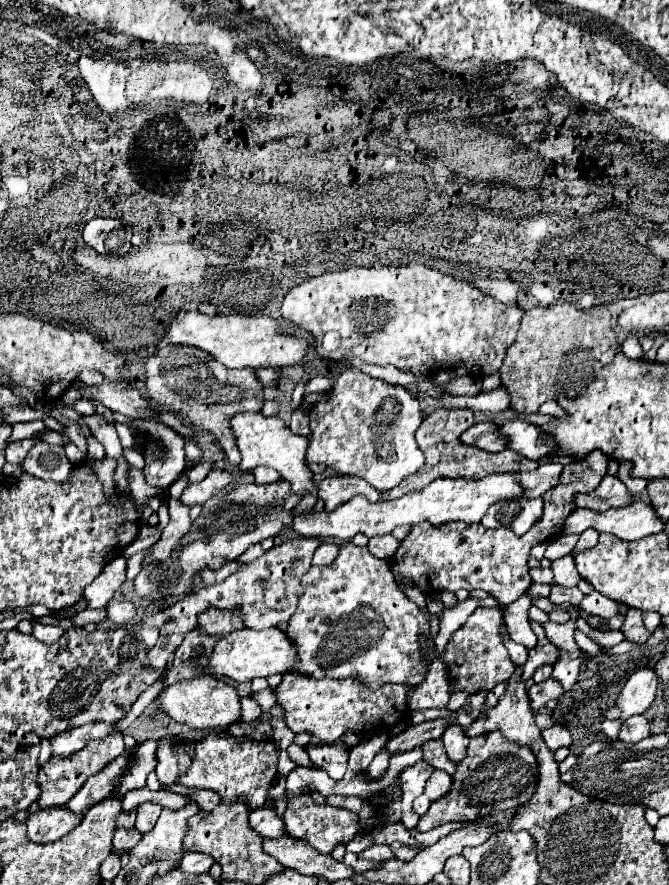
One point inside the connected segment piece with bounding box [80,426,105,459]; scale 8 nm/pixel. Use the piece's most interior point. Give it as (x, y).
(95, 450)

